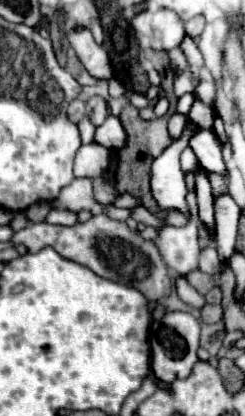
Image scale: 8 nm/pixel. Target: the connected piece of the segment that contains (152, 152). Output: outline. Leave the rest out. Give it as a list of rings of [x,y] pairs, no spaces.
[[[122,108],[122,112],[120,112],[118,118],[120,118],[122,128],[126,130],[126,146],[114,152],[114,158],[116,158],[116,162],[118,162],[120,176],[122,176],[122,178],[120,178],[120,184],[122,184],[122,186],[118,188],[118,192],[134,194],[146,210],[150,210],[152,214],[156,214],[160,208],[158,208],[156,200],[154,200],[152,194],[150,194],[150,164],[152,164],[154,158],[158,158],[158,156],[162,154],[162,150],[164,150],[166,146],[172,144],[172,138],[170,138],[168,128],[166,128],[168,116],[156,118],[156,120],[148,120],[148,122],[146,122],[146,120],[130,120],[128,108]]]

